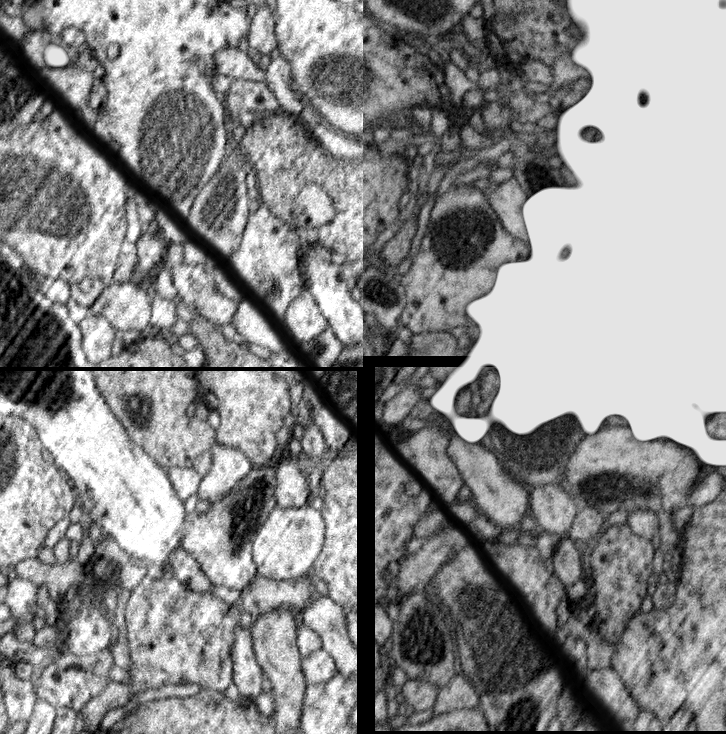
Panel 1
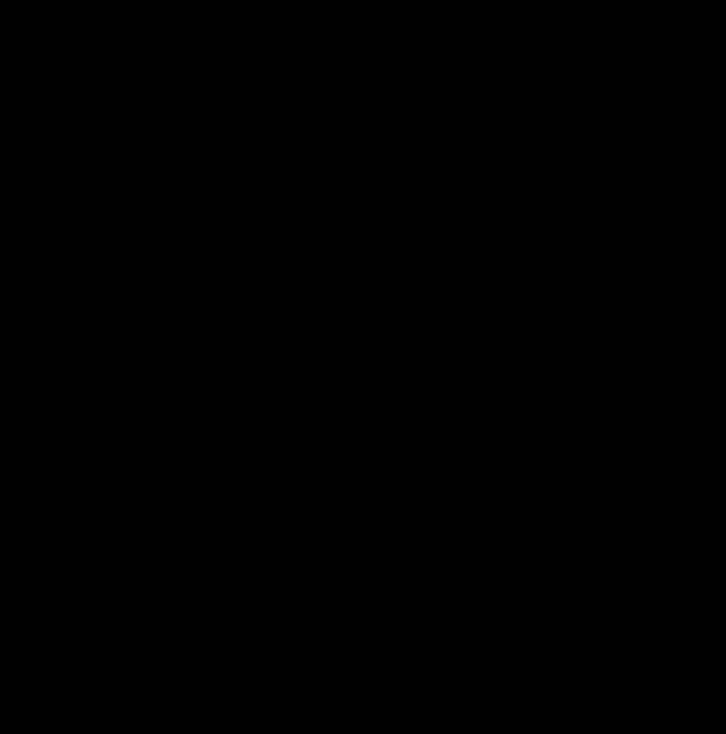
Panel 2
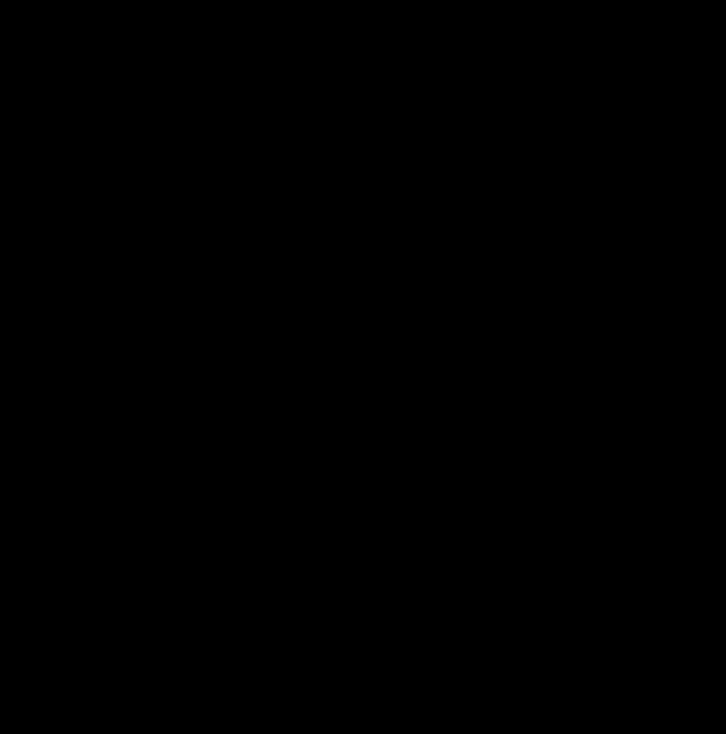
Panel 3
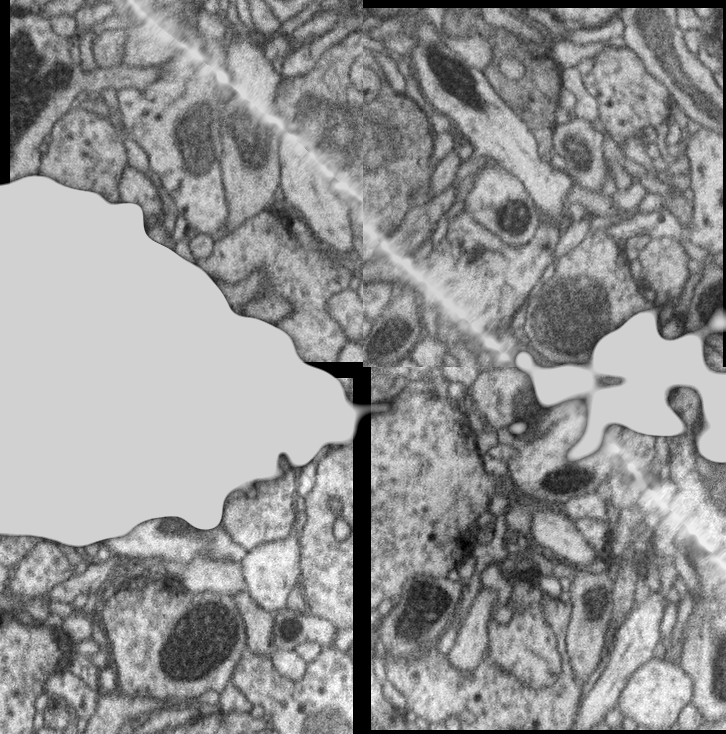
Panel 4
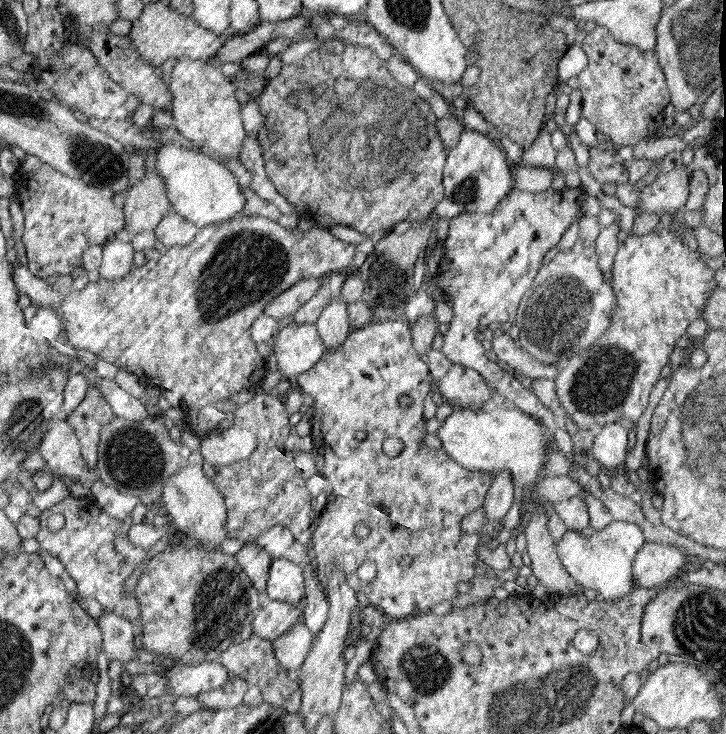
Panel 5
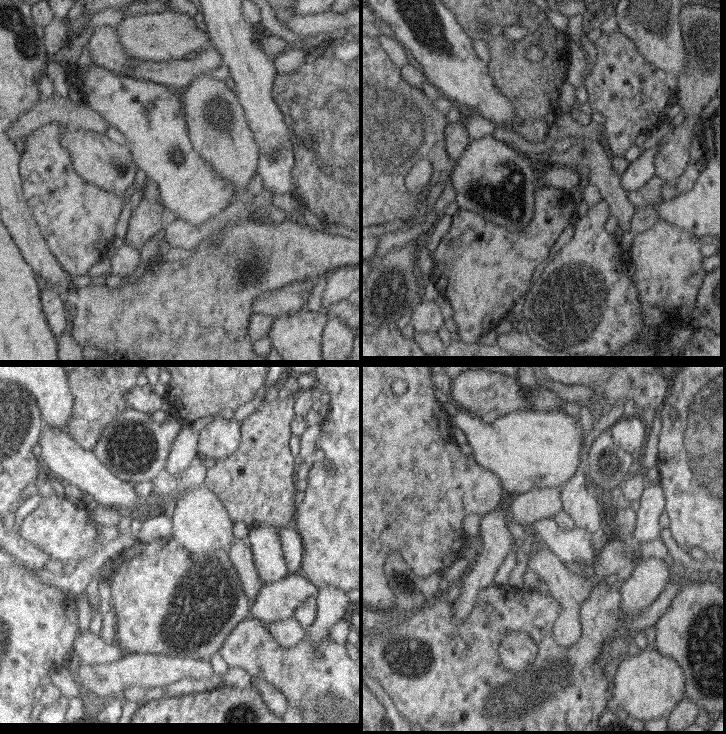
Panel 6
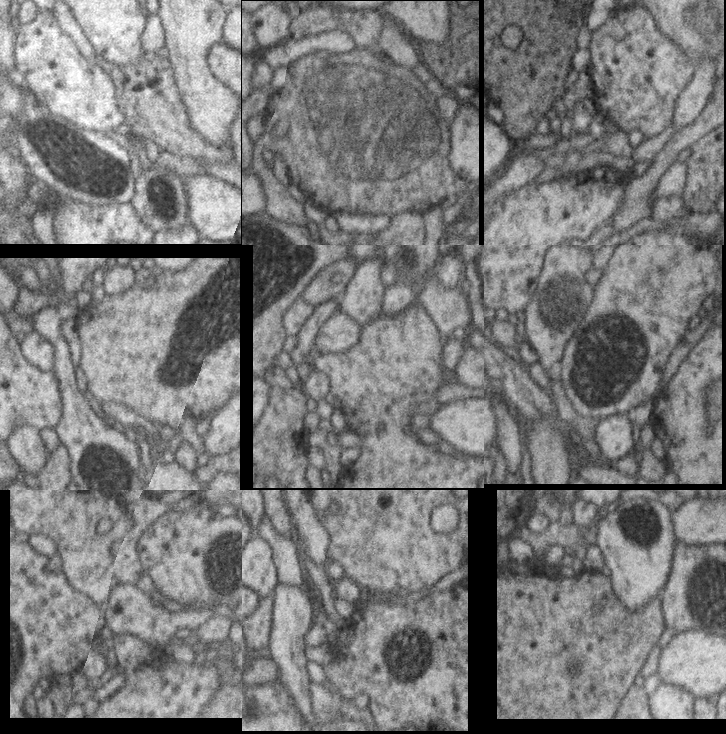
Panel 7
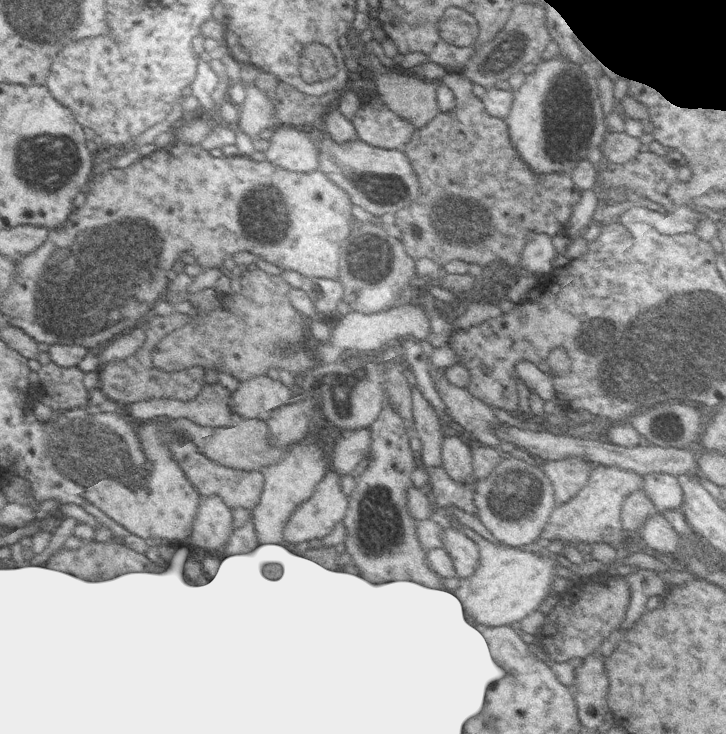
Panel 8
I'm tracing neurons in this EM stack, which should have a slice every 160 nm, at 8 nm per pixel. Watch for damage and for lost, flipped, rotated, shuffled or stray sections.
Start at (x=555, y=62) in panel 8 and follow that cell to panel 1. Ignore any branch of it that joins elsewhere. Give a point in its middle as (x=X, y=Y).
(x=615, y=468)

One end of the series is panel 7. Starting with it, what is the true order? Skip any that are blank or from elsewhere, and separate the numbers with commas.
7, 5, 6, 4, 1, 8

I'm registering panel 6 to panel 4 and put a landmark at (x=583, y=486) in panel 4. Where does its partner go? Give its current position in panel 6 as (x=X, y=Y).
(x=566, y=480)

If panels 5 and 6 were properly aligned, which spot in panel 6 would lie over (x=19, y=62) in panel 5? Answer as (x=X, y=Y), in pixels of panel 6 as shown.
(x=26, y=60)

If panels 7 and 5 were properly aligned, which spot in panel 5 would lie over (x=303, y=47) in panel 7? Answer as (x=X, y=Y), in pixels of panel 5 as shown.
(x=294, y=54)

